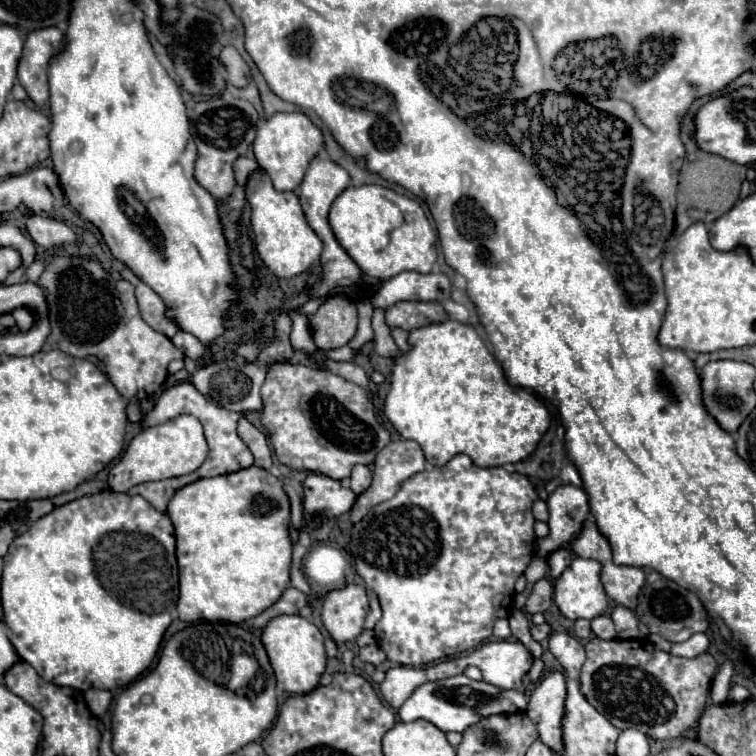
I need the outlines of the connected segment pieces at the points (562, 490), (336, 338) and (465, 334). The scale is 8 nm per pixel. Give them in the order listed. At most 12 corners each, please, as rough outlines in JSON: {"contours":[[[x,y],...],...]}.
{"contours":[[[560,485],[548,497],[550,533],[540,557],[568,545],[590,511],[584,489]],[[328,297],[310,319],[314,343],[338,349],[356,335],[356,305]],[[472,325],[410,331],[384,415],[442,467],[518,463],[550,425]]]}

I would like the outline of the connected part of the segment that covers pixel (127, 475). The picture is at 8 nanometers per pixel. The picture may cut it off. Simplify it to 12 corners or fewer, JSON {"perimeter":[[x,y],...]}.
{"perimeter":[[194,415],[140,431],[110,469],[114,491],[196,471],[208,455]]}

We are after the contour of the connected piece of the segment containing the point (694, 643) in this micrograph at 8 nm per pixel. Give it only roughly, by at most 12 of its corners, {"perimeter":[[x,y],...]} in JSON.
{"perimeter":[[704,633],[684,643],[668,643],[660,635],[650,635],[658,649],[676,657],[698,657],[710,641]]}

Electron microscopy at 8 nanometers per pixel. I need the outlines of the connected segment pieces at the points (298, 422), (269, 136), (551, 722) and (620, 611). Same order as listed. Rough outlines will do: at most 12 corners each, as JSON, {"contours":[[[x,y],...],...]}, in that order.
{"contours":[[[266,369],[260,423],[278,461],[346,479],[390,433],[328,369]],[[274,113],[252,149],[278,191],[300,187],[324,137],[304,113]],[[544,675],[530,693],[540,739],[562,749],[566,683]],[[616,605],[612,621],[618,639],[638,637],[638,619],[630,609]]]}

